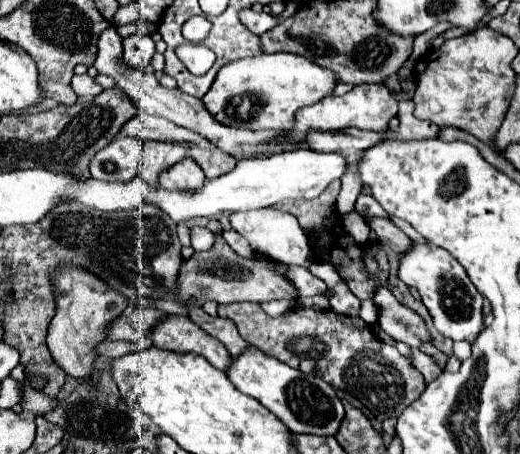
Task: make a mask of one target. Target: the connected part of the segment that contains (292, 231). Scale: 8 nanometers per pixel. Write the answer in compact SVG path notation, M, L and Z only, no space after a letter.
M265 207L265 209L257 209L257 211L245 211L245 213L233 213L229 217L231 227L243 235L253 249L257 249L261 255L269 257L269 259L277 259L281 263L299 263L301 267L309 267L311 259L309 259L309 241L307 235L301 231L297 217L273 207Z

